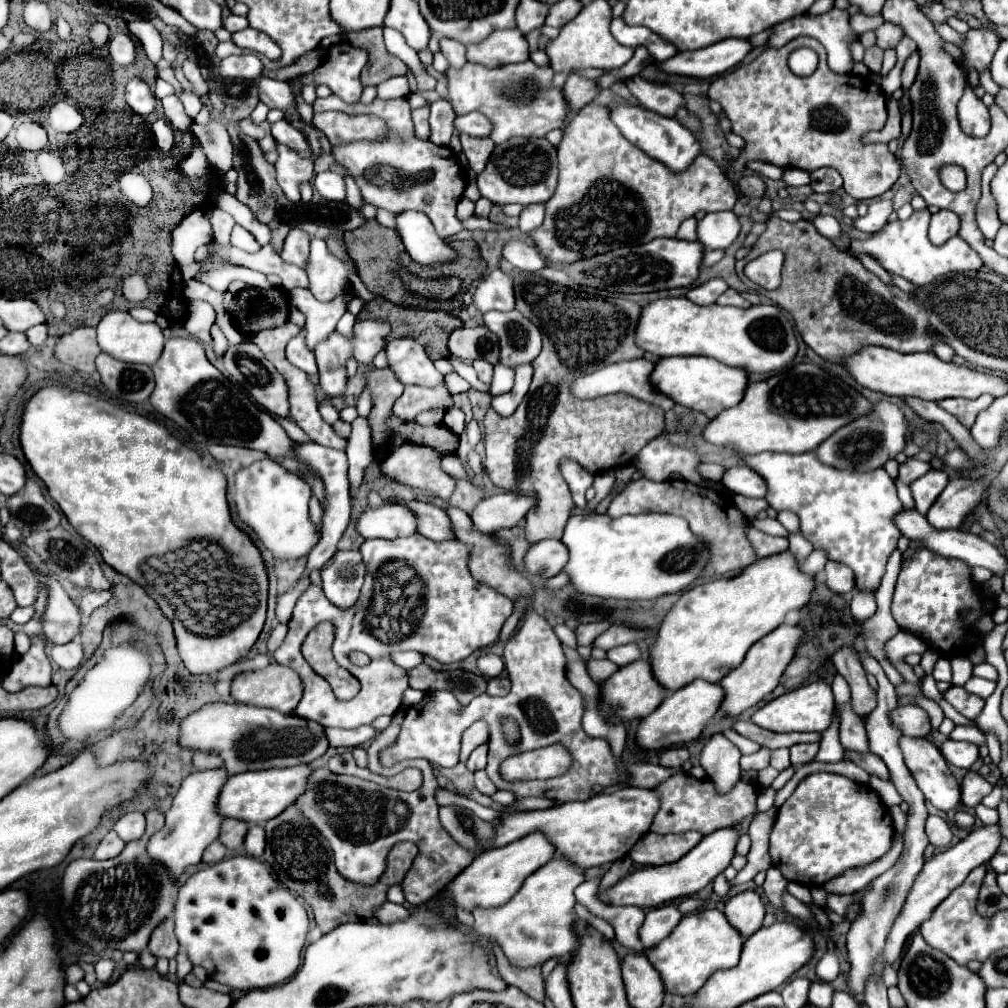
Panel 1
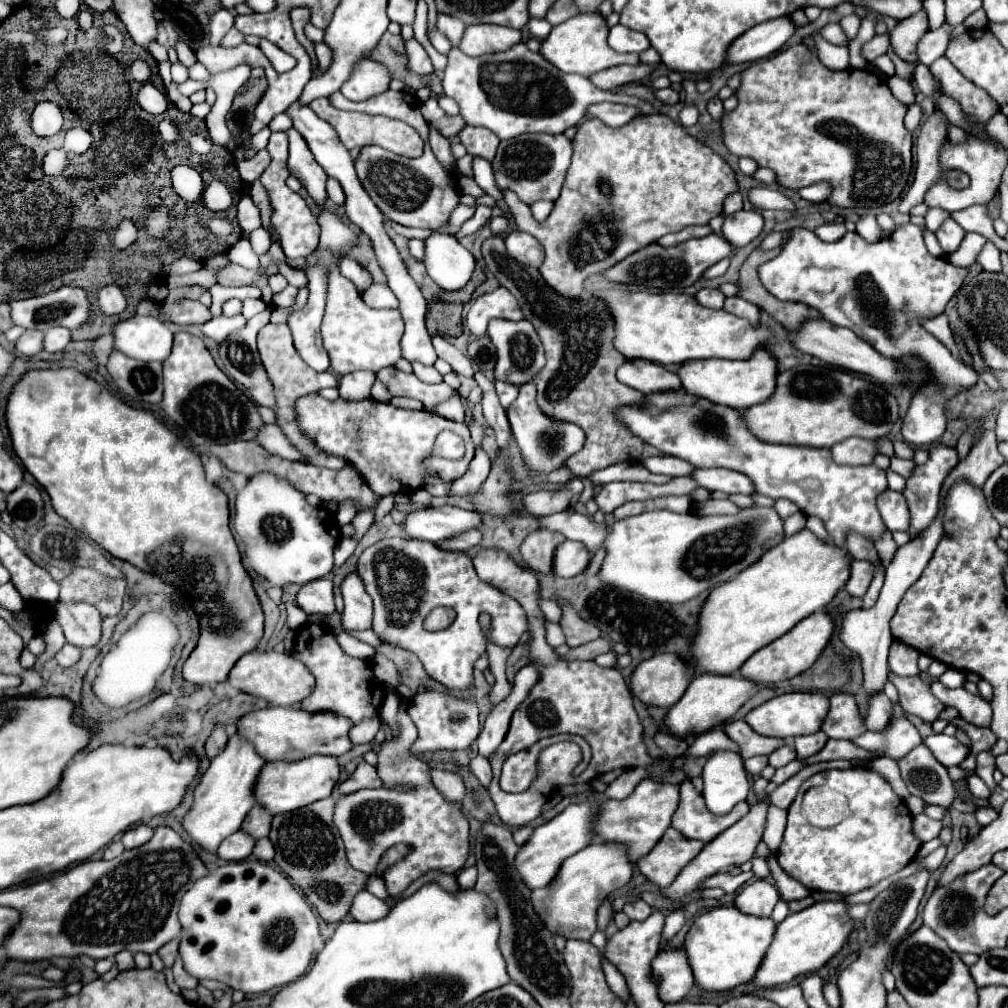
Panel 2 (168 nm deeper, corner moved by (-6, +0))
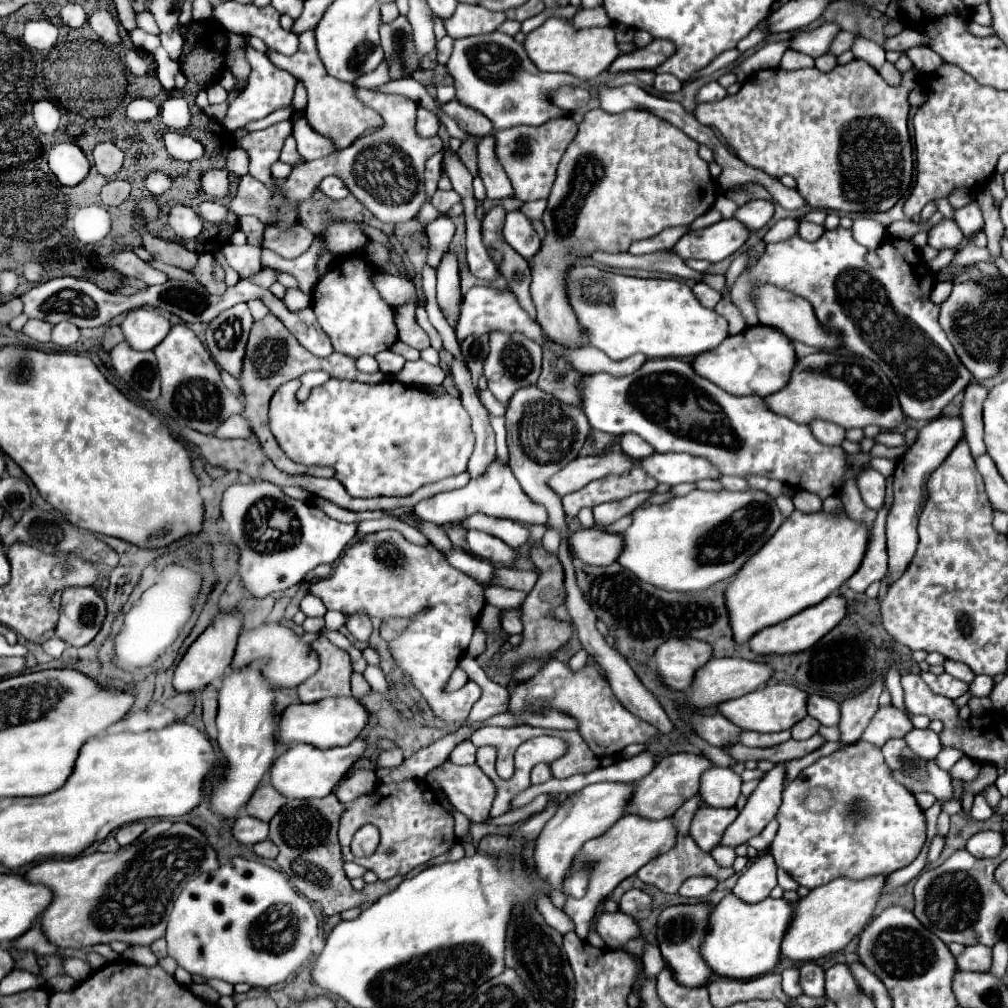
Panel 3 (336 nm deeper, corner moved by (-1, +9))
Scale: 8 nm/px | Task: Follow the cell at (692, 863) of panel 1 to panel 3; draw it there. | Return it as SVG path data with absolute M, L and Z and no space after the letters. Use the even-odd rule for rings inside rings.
M778 763L774 769L770 769L762 777L762 781L754 789L754 793L748 797L736 821L728 825L718 845L734 849L742 843L748 843L748 839L758 835L772 821L782 801L782 789L784 789L784 769L782 767L784 765Z

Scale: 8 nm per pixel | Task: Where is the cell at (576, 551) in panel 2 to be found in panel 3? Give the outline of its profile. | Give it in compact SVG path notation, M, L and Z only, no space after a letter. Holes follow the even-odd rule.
M580 529L570 535L572 557L588 565L612 565L622 551L622 537L598 529Z

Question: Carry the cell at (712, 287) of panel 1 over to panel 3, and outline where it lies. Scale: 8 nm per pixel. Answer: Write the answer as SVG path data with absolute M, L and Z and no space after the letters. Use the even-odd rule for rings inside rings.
M696 283L692 291L694 291L696 299L698 299L704 307L708 307L708 309L714 309L716 303L722 299L722 295L720 295L718 291L714 291L712 287L708 287L706 283Z

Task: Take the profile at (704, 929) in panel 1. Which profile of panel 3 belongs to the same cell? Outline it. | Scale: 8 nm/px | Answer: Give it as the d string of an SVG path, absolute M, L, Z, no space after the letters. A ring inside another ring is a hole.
M730 893L710 913L708 931L706 931L704 941L700 945L702 959L720 977L728 977L728 979L752 979L756 975L764 975L764 973L772 971L774 965L780 961L780 941L782 941L784 929L788 927L790 917L792 917L792 905L786 899L772 899L772 897L768 897L768 899L760 901L760 903L750 905L750 903L738 901L738 897Z

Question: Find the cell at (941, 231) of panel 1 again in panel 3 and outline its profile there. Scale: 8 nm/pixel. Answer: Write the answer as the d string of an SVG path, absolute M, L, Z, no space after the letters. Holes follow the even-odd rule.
M942 219L928 233L928 245L934 247L934 249L958 247L962 243L962 239L964 239L964 235L962 235L960 227L952 219Z

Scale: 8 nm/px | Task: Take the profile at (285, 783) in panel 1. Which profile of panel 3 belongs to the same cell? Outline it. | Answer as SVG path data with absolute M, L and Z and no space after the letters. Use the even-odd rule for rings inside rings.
M360 739L352 741L346 747L332 747L332 749L316 749L314 745L294 745L286 753L282 753L268 771L268 781L284 793L288 799L310 799L310 797L326 797L332 793L336 783L344 777L344 773L352 767L352 763L362 755L364 743Z

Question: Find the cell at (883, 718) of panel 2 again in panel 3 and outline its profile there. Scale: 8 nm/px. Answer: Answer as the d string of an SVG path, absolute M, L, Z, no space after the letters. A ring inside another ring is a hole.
M884 705L884 707L878 707L876 715L872 717L866 731L862 733L860 741L872 743L874 747L882 747L890 739L904 737L910 729L912 729L912 723L906 717L906 713L902 713L894 705Z

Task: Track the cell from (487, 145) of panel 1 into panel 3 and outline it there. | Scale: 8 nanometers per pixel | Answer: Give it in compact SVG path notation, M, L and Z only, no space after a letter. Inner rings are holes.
M456 99L450 101L450 103L446 103L446 105L442 105L442 111L444 111L448 117L452 117L456 123L460 123L460 125L462 125L472 137L476 137L476 139L488 137L488 135L494 133L492 123L490 123L482 113L478 113L478 111L466 107L466 105L462 105L462 103L456 101Z

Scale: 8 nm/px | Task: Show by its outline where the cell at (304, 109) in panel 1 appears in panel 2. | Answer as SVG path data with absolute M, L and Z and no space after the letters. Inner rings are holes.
M305 7L295 8L291 11L290 17L297 40L305 47L311 57L311 70L313 71L318 62L315 56L313 42L309 40L304 33L305 25L307 22L310 22L310 11Z

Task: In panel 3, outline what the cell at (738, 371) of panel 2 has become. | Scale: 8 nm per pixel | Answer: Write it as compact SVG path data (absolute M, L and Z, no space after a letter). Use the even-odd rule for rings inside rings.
M766 325L750 327L750 341L748 331L732 335L724 339L716 349L706 351L694 357L692 361L694 371L700 377L714 381L716 385L720 385L720 389L726 389L730 395L758 395L758 397L766 397L782 389L790 379L794 363L796 355L790 339L778 333L778 329L770 329Z

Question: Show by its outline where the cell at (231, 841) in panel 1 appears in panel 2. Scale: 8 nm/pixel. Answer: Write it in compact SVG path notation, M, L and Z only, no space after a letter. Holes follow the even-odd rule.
M255 804L253 808L251 808L251 812L247 814L247 818L243 820L243 830L247 832L247 834L251 834L253 838L265 838L265 836L269 836L269 830L271 830L271 820L273 820L273 816L271 816L271 812L269 810L265 810L263 806L259 806L259 804Z

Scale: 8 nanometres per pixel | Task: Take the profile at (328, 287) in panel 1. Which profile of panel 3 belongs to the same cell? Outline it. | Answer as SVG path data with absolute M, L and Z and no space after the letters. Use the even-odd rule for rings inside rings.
M364 255L336 259L330 271L316 283L312 291L314 313L320 327L330 337L334 351L354 359L392 349L392 345L398 341L394 309L380 299L378 291L372 285L372 275L374 267Z

